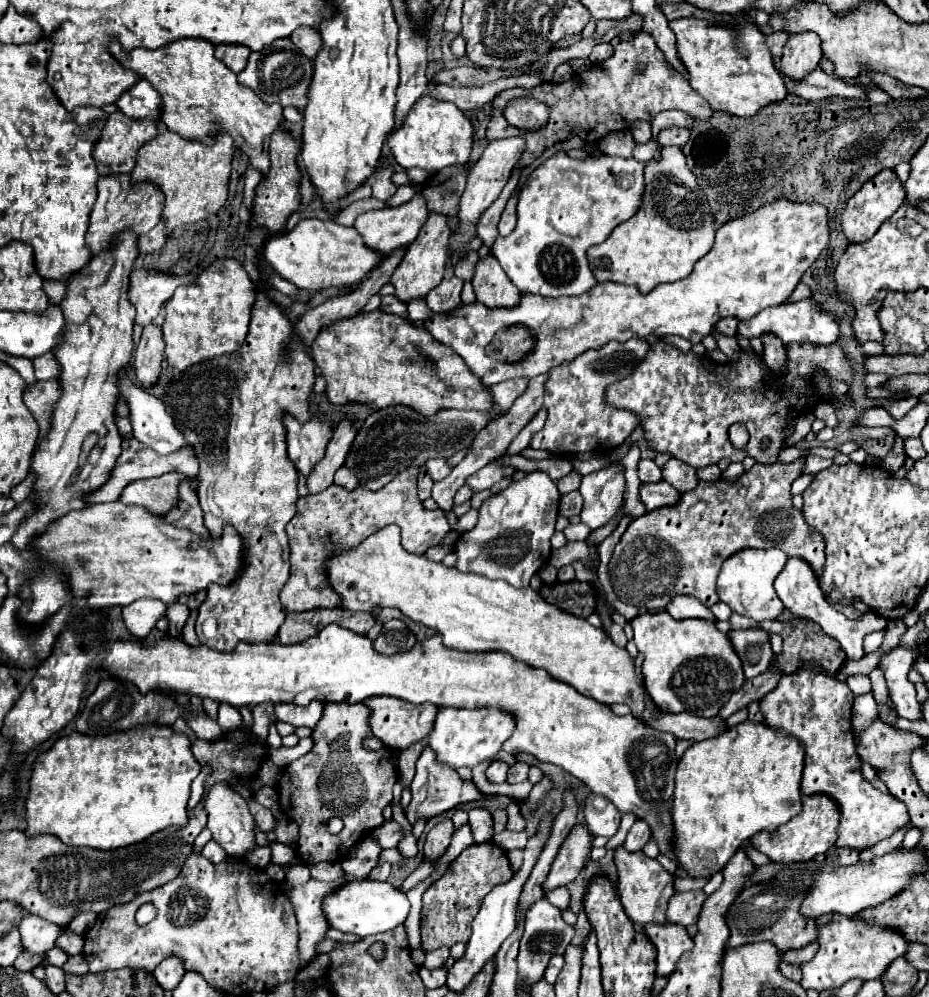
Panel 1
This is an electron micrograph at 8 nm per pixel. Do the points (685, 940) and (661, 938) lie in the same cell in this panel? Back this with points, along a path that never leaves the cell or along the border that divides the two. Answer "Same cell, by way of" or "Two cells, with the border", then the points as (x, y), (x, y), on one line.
Same cell, by way of (672, 933)

